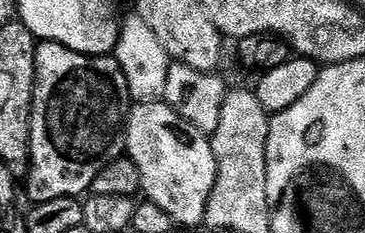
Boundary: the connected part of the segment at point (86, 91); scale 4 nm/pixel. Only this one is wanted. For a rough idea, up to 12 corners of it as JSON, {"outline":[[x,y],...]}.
{"outline":[[35,55],[24,182],[33,205],[88,194],[126,152],[116,56]]}

